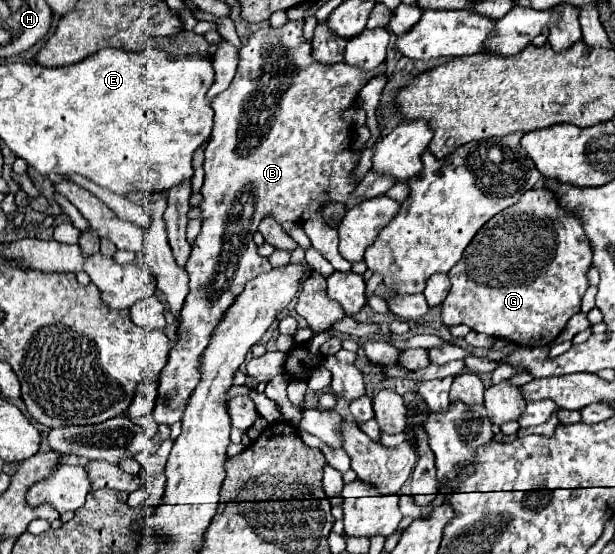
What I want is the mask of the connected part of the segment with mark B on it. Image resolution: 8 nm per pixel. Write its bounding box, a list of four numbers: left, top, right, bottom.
[153,20,385,426]

